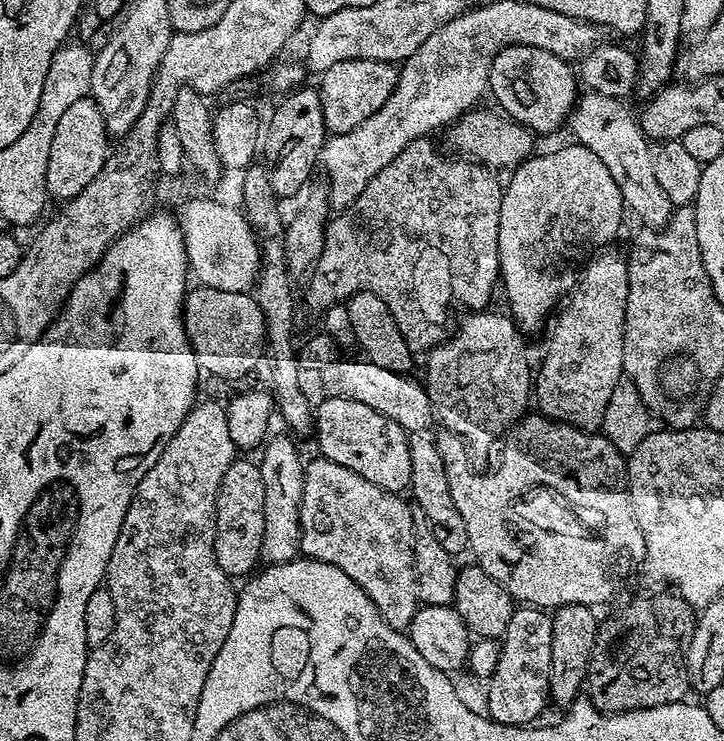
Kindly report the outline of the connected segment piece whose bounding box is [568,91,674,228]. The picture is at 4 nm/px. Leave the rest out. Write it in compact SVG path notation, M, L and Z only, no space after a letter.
M587 91L577 99L568 126L572 128L575 141L593 150L605 163L618 184L625 207L644 220L647 227L665 227L671 221L674 205L658 181L651 141L641 130L635 113L625 104L619 97Z

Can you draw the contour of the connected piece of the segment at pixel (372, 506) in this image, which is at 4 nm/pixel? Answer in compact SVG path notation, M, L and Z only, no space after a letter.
M309 459L304 469L301 553L309 560L330 562L344 574L350 574L391 628L411 628L414 614L421 607L414 570L413 505L404 501L403 495L366 482L362 474L354 474L354 470L338 466L338 462L315 459Z

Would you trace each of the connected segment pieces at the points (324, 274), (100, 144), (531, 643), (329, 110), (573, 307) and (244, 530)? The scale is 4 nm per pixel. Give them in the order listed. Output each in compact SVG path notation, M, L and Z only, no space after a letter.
M428 138L410 142L402 150L402 154L398 154L398 158L394 158L394 162L390 162L390 166L378 170L378 174L374 174L374 178L370 178L370 186L366 186L366 190L362 190L362 194L358 194L358 198L354 198L354 202L349 208L339 209L329 219L328 230L324 234L322 254L307 277L308 289L304 292L304 300L302 296L303 307L305 304L310 311L320 314L323 313L324 309L330 308L334 304L347 301L348 297L353 296L356 292L378 294L378 298L382 298L382 302L386 302L390 314L394 314L394 322L398 322L398 330L402 330L402 338L414 354L420 354L420 352L427 354L453 335L454 323L452 324L452 319L455 318L459 308L464 311L464 314L485 311L491 305L488 303L491 302L492 295L498 292L498 285L501 283L498 224L502 214L502 198L504 197L502 180L496 177L499 175L493 169L471 158L451 160L448 156L439 156L435 146L431 144L432 142Z
M91 95L84 96L66 110L62 110L48 154L49 197L53 201L56 199L60 200L59 202L67 202L78 194L82 194L82 190L86 190L86 186L90 186L90 182L94 182L94 178L98 178L98 174L106 166L110 155L108 143L110 143L110 137L102 110L98 108Z
M535 606L513 607L510 626L506 626L499 641L500 657L494 674L488 677L487 715L503 724L531 725L550 704L550 670L552 669L552 635L554 626L551 615Z
M351 60L337 62L330 70L319 73L318 91L322 98L322 118L329 133L349 132L354 126L362 126L366 118L378 114L382 106L394 94L398 68L387 60Z
M604 250L597 253L594 259L584 270L581 271L575 288L569 295L570 302L568 308L564 309L557 320L557 328L553 330L552 337L548 340L548 349L544 352L544 361L534 376L534 404L537 404L539 415L549 416L552 420L557 420L563 424L573 424L575 428L582 428L585 432L592 434L603 425L606 418L606 406L610 406L610 394L614 394L614 386L618 386L624 376L624 323L626 322L626 304L629 300L629 270L627 261L621 258L612 250Z
M237 458L222 478L222 486L216 499L216 540L212 544L218 566L222 566L229 578L247 577L261 563L263 525L262 474L259 463L255 459Z

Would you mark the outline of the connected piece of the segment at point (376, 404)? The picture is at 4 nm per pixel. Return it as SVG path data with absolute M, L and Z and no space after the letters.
M337 358L318 373L318 380L327 397L347 398L369 406L383 417L398 422L404 431L410 434L429 431L435 421L435 404L430 402L427 387L423 383L418 384L413 378L413 375L407 373L383 370L382 366L377 366L363 358L357 360Z

